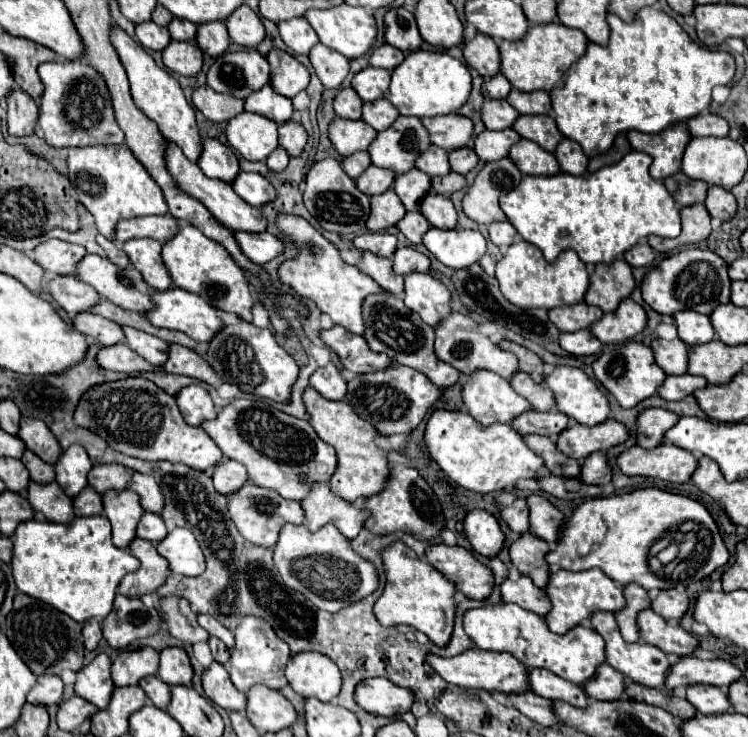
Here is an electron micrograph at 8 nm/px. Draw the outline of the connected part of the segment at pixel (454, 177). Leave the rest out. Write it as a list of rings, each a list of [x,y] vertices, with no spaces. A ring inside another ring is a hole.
[[[449,173],[445,177],[433,177],[431,179],[433,191],[439,193],[439,195],[447,195],[447,197],[461,191],[465,185],[467,185],[467,179],[463,175],[459,175],[459,173]]]

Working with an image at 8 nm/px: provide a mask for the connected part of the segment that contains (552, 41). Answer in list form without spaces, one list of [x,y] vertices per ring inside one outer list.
[[[557,21],[547,25],[533,25],[521,41],[503,41],[499,45],[501,73],[519,91],[553,91],[555,87],[563,87],[569,67],[585,55],[587,43],[589,39],[581,31],[565,27]]]

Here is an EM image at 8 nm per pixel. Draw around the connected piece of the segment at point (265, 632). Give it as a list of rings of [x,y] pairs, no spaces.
[[[245,617],[241,625],[235,629],[235,649],[225,667],[231,675],[233,685],[243,693],[247,693],[247,689],[251,689],[251,685],[257,685],[257,683],[267,685],[271,689],[281,689],[287,685],[285,665],[289,657],[291,655],[289,655],[287,643],[283,643],[265,621],[257,617]]]

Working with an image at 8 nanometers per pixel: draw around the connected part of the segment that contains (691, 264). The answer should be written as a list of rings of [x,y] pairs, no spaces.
[[[687,249],[679,251],[659,265],[655,265],[647,277],[643,279],[641,291],[645,303],[661,313],[661,315],[675,315],[679,311],[697,311],[703,315],[711,315],[715,307],[729,303],[731,295],[731,279],[727,275],[729,265],[713,251],[707,249]]]

